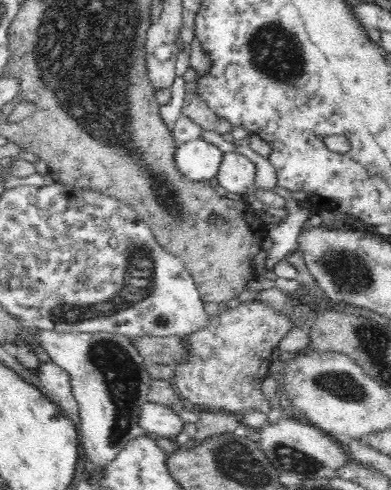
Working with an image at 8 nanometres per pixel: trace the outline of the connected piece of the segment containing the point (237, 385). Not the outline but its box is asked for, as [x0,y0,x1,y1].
[172,301,295,419]

